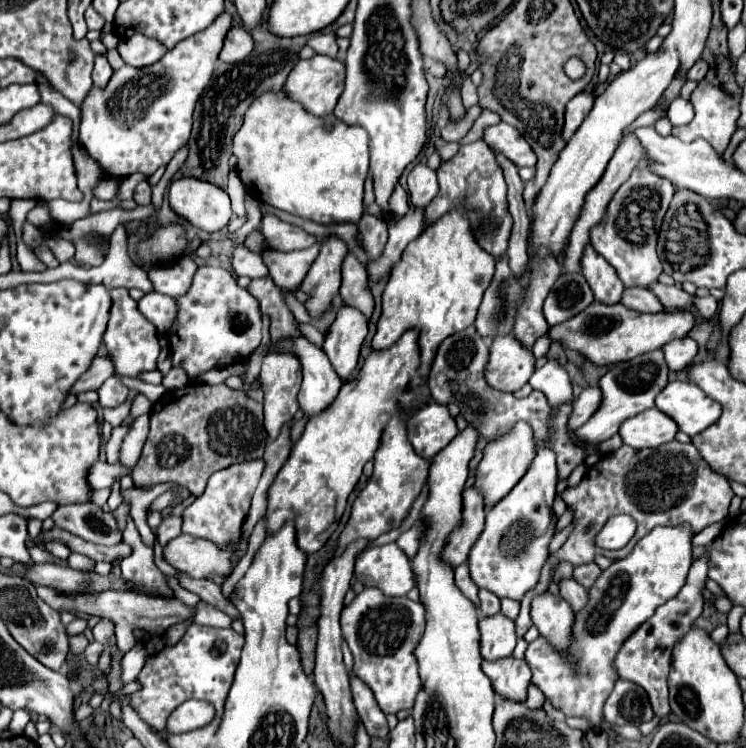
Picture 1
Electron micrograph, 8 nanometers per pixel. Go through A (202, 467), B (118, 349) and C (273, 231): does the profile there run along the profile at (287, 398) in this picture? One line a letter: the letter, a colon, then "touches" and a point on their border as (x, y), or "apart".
A: touches (264, 422)
B: apart
C: apart

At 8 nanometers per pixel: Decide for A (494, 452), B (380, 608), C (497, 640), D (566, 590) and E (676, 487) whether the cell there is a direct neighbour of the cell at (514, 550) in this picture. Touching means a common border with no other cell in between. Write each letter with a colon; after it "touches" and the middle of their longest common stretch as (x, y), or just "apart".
A: touches (514, 486)
B: apart
C: apart
D: apart
E: touches (539, 578)

